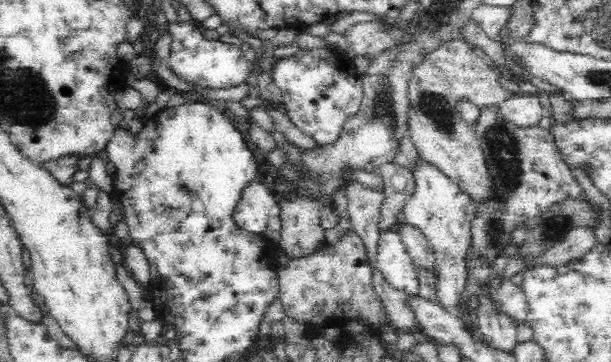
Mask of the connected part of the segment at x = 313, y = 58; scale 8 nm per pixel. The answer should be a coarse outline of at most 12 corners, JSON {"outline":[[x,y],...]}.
{"outline":[[301,49],[273,62],[285,114],[320,145],[362,102],[351,56]]}

